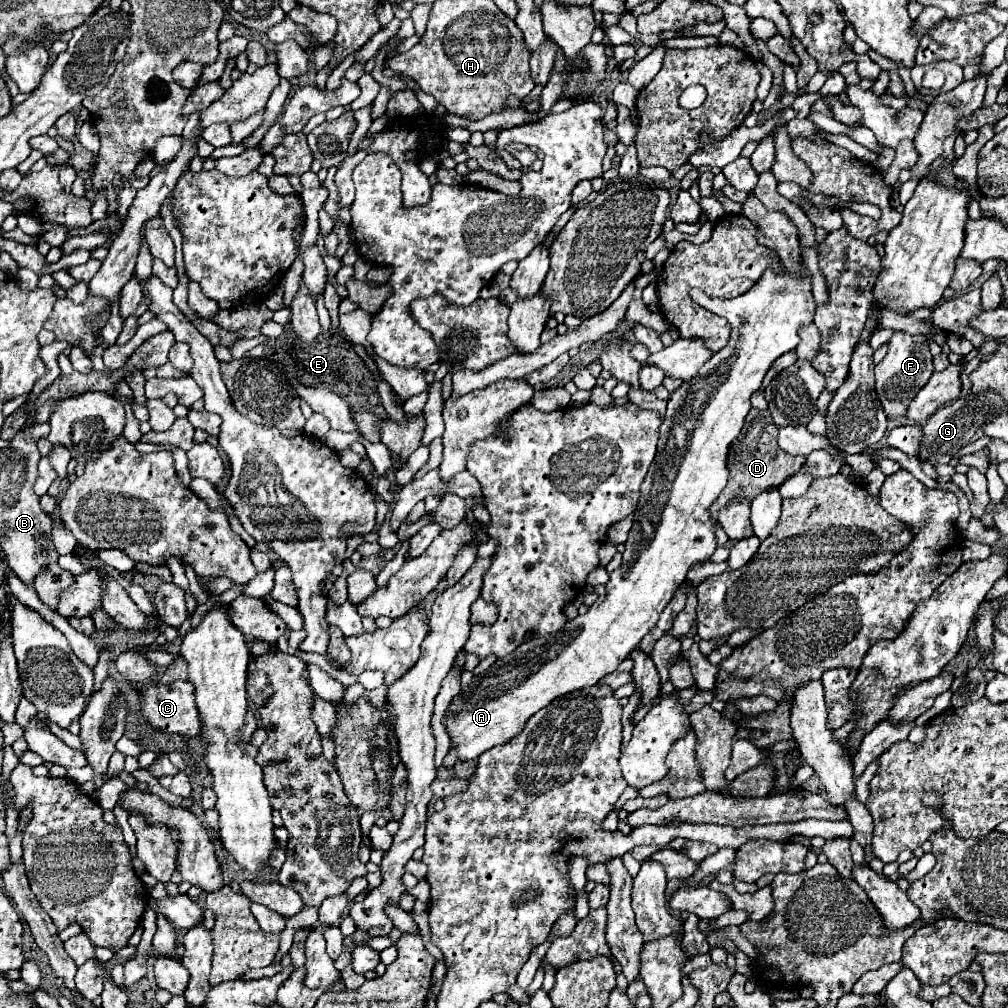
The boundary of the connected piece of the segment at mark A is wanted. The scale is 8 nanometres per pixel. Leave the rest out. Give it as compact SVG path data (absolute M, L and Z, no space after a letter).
M803 264L800 276L794 277L785 268L779 272L767 270L759 282L753 284L751 290L737 298L710 298L700 289L691 289L689 295L694 302L711 310L717 316L723 316L731 324L729 344L711 356L699 368L699 372L683 382L667 402L667 414L661 424L661 438L657 444L657 456L645 476L641 486L641 498L637 510L633 514L633 528L625 542L623 562L611 574L607 582L605 598L597 598L597 602L589 608L587 614L567 620L567 624L555 634L533 638L531 642L521 644L515 652L499 658L491 668L483 674L473 676L473 680L459 690L459 694L451 700L445 714L445 730L451 738L451 748L457 748L457 760L469 762L479 758L493 746L503 744L517 736L527 720L545 708L555 698L597 684L607 674L615 672L615 668L631 654L631 650L643 640L643 636L655 626L659 614L673 598L675 590L687 580L687 572L695 564L703 564L711 558L717 548L715 538L715 520L709 514L711 504L717 500L719 492L725 488L729 470L727 470L727 452L731 442L739 436L745 416L751 408L749 398L753 392L761 388L763 376L771 368L771 364L791 352L799 344L797 330L803 324L813 322L815 300L812 292L812 273Z

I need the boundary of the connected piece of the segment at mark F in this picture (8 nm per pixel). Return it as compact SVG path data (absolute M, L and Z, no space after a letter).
M895 332L889 344L887 356L875 366L875 392L877 400L881 402L885 414L891 416L905 416L911 400L917 392L925 386L925 382L933 374L933 356L927 346L925 336L911 336L905 332Z

